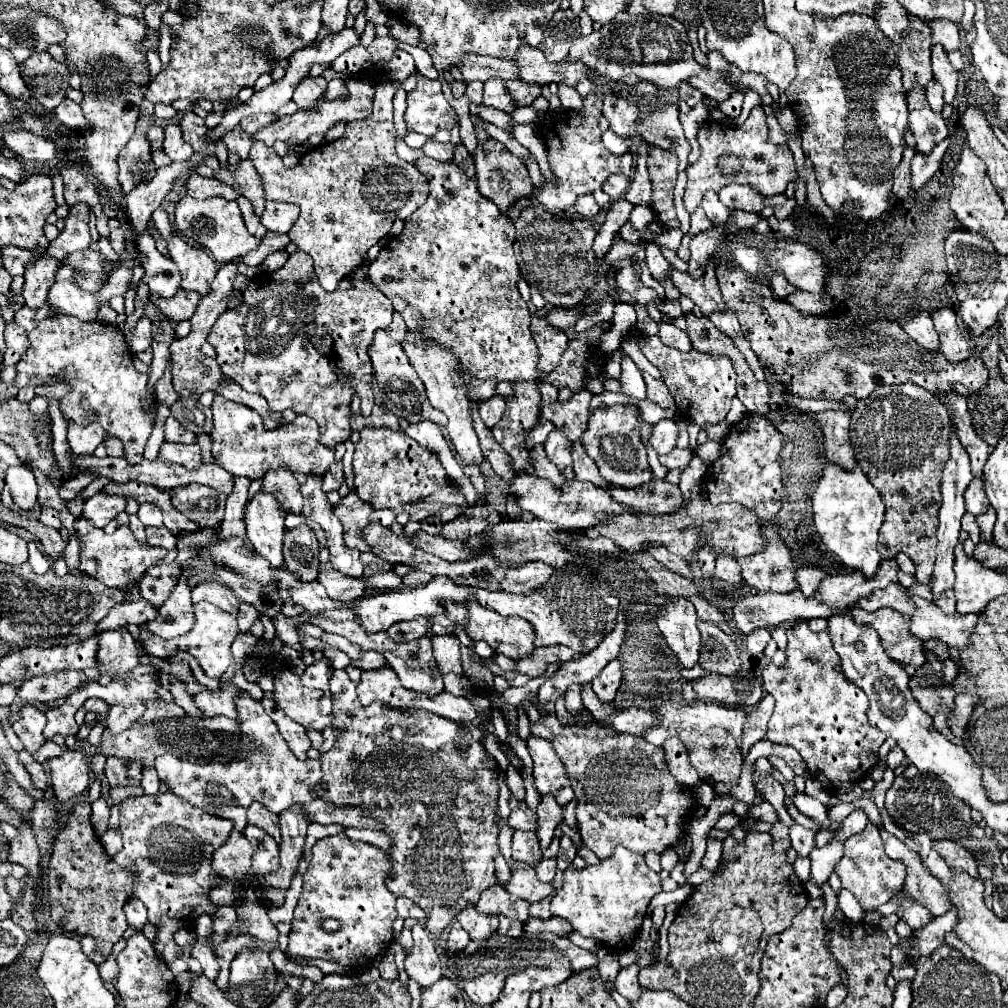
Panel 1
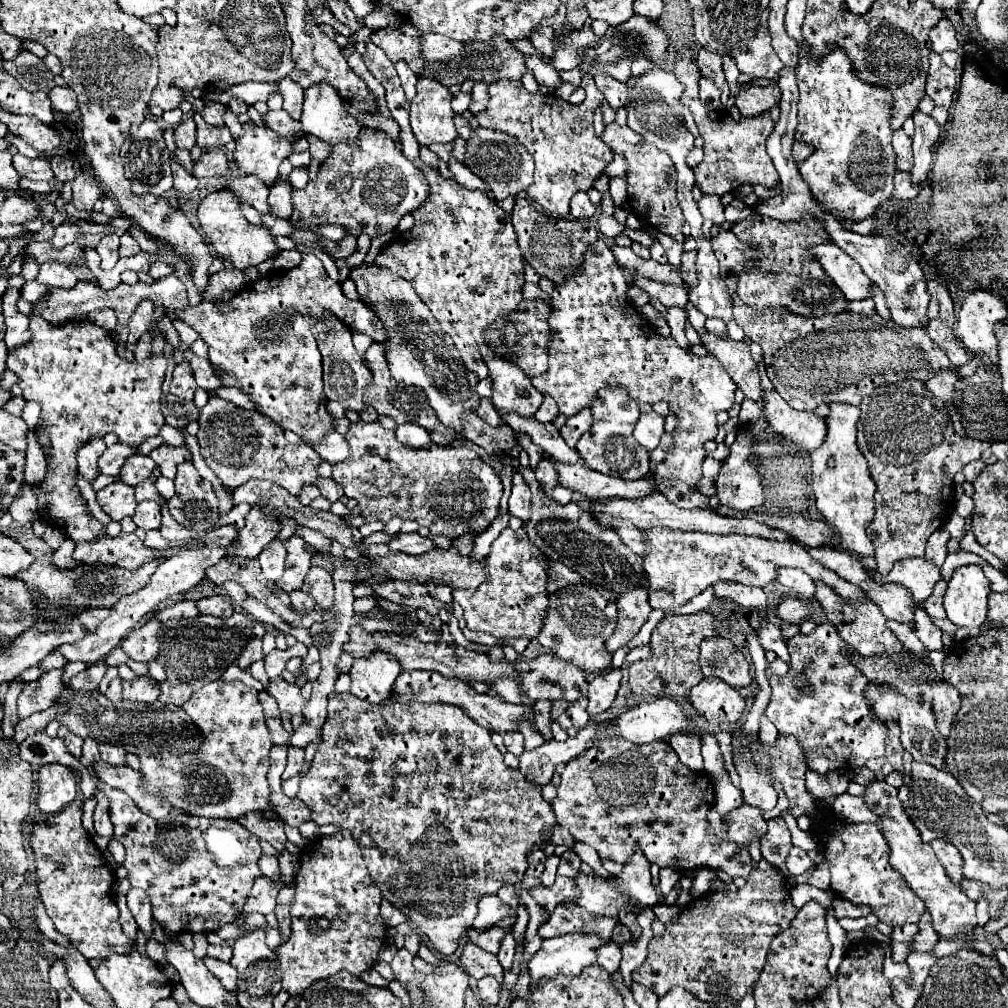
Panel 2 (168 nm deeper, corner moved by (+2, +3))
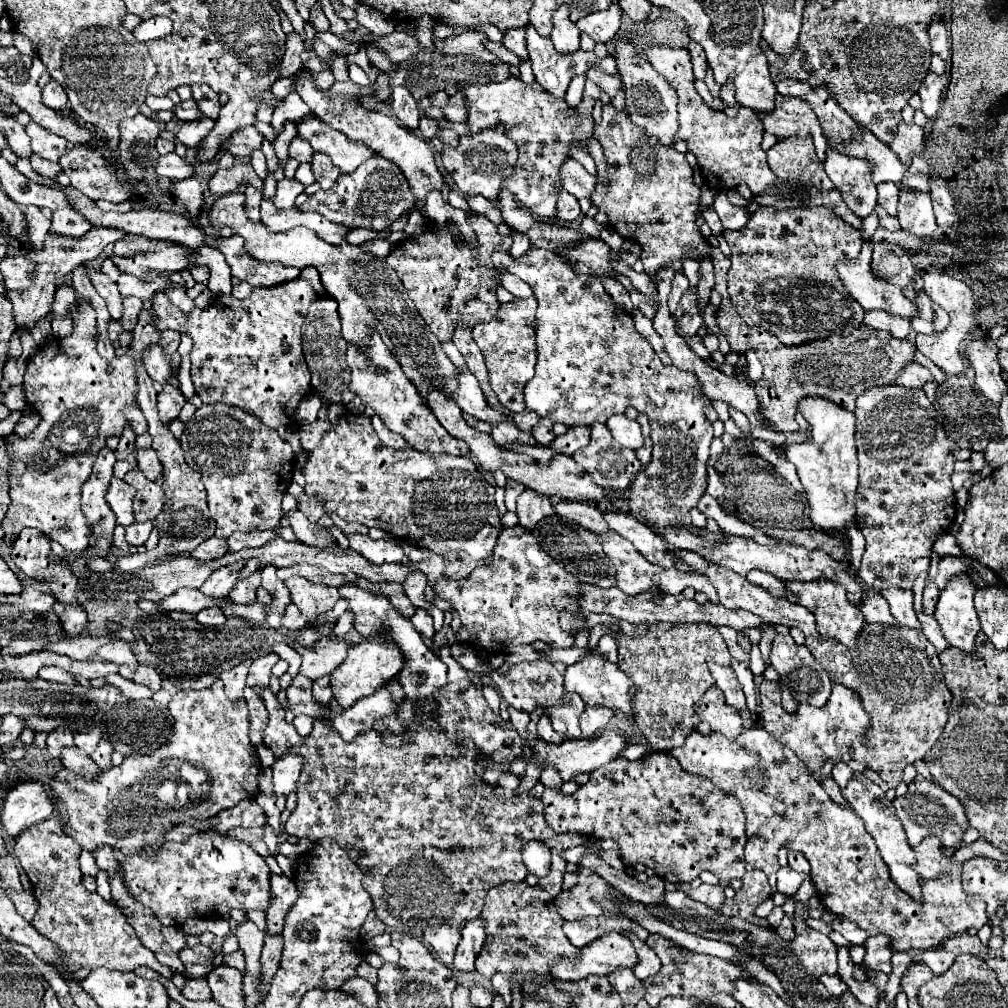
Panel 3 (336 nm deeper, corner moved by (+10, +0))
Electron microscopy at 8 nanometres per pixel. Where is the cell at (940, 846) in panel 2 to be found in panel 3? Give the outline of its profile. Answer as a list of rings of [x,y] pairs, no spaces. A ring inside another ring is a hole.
[[[928,836],[924,838],[916,848],[914,848],[914,854],[916,854],[916,868],[918,868],[918,874],[922,878],[940,878],[944,874],[950,872],[952,868],[952,858],[946,858],[942,854],[942,842],[936,840],[934,836]]]

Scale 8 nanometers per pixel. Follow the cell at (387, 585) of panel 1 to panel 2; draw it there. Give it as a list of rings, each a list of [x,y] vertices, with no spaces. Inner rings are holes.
[[[362,597],[354,601],[354,613],[356,615],[366,615],[376,607],[376,599],[374,597]]]

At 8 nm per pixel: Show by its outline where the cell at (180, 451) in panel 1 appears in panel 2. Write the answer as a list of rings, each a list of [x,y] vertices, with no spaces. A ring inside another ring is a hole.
[[[160,445],[150,453],[152,461],[160,467],[160,473],[168,479],[176,477],[176,467],[180,465],[180,461],[188,461],[190,459],[190,451],[180,445],[180,447],[170,447],[170,445]]]

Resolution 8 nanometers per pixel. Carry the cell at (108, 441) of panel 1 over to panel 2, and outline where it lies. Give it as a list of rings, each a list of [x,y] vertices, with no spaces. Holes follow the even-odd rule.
[[[132,455],[122,471],[120,471],[120,479],[132,487],[136,487],[138,483],[150,479],[154,475],[154,461],[150,457],[142,457],[142,455]]]

